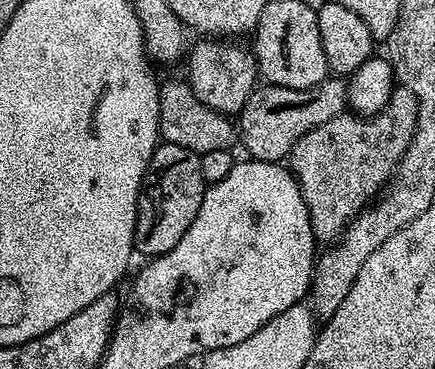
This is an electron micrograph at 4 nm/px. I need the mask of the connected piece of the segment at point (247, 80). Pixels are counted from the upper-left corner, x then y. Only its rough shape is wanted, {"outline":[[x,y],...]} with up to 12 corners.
{"outline":[[228,39],[187,54],[188,86],[238,115],[258,87],[256,58]]}

